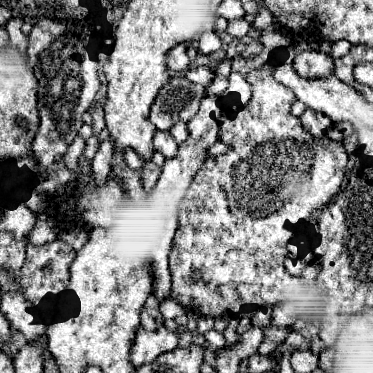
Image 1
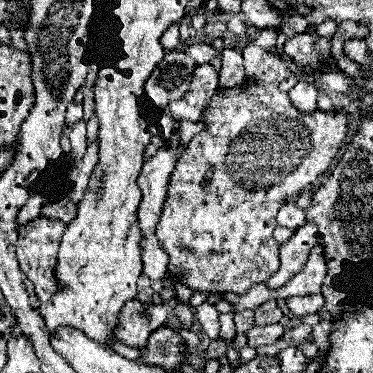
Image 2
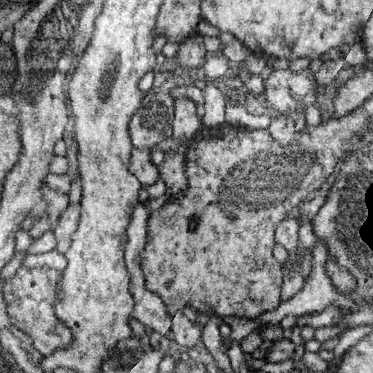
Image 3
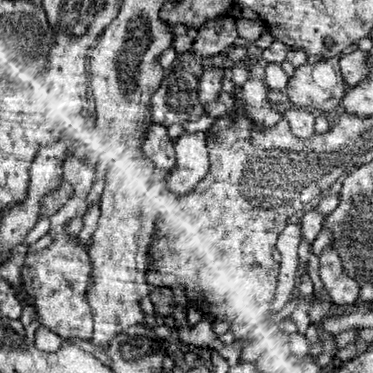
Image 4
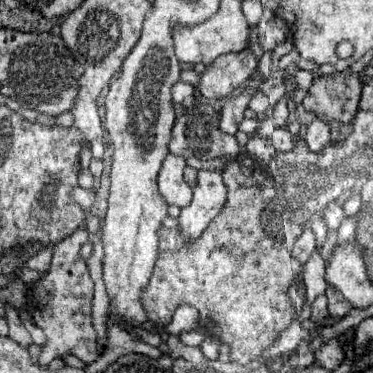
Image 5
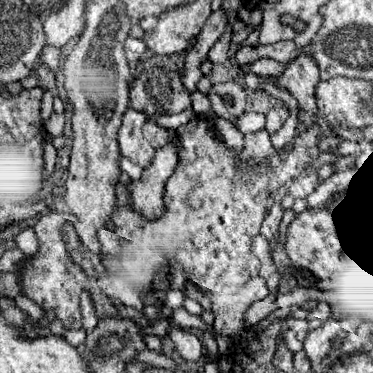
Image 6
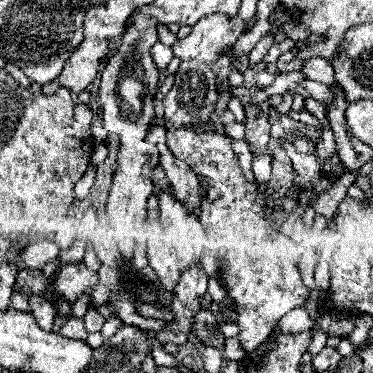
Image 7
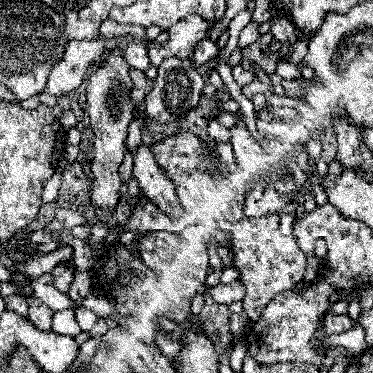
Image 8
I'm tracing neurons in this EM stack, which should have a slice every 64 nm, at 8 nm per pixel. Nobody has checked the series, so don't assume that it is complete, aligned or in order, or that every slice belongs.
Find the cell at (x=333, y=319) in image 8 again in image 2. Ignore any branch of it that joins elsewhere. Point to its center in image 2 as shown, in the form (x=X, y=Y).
(x=258, y=337)

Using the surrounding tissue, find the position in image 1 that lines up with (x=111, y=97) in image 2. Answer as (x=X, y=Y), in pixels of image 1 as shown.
(x=119, y=122)

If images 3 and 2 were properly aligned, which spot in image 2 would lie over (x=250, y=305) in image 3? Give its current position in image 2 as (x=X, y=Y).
(x=245, y=285)

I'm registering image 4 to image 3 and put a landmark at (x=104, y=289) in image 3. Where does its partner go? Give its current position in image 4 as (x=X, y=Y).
(x=123, y=274)

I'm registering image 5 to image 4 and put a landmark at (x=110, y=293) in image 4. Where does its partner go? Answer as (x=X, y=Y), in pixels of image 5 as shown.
(x=116, y=317)

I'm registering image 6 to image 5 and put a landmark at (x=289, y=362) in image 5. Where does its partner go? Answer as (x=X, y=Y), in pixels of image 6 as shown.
(x=276, y=320)

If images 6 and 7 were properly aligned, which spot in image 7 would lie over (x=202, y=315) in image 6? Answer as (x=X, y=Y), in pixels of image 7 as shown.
(x=226, y=328)

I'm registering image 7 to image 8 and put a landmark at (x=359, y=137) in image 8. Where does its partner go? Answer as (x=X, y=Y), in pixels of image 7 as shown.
(x=361, y=157)

